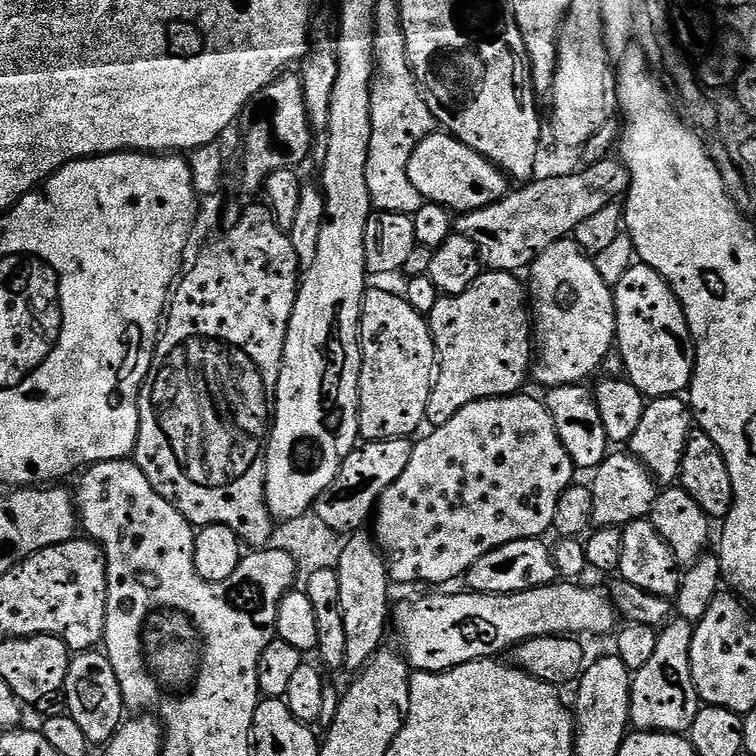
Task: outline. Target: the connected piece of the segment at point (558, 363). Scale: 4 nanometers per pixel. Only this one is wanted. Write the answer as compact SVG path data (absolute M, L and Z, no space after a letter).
M560 240L542 250L530 266L530 308L534 313L534 359L530 369L533 381L544 384L545 389L561 388L567 384L580 384L600 368L600 363L613 351L616 342L616 311L612 305L613 289L596 270L596 265L571 240Z

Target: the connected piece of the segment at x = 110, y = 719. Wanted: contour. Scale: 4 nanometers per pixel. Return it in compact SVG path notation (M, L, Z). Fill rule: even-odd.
M89 650L73 655L68 661L68 673L62 699L68 703L67 715L82 726L89 745L103 746L111 740L112 735L120 729L126 719L122 686L118 686L118 674L110 666L107 655L100 650Z

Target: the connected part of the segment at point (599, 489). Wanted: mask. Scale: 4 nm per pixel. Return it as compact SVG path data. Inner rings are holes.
M616 450L604 457L591 473L592 501L594 512L592 523L596 528L619 528L632 524L635 520L651 517L652 507L658 504L658 481L634 456Z

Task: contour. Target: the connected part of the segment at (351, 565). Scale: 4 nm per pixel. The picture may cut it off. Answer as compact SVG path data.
M356 534L344 544L338 563L340 589L342 590L342 622L346 625L344 643L344 668L359 673L360 669L381 651L384 627L390 624L390 603L388 604L388 565L378 555L367 535Z

